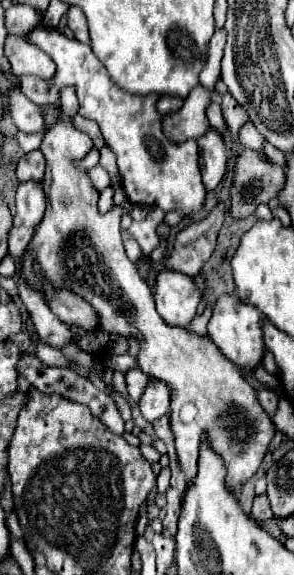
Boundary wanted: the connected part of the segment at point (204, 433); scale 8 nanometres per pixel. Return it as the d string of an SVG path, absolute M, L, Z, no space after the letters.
M61 88L59 104L55 108L59 116L47 128L41 142L41 152L47 160L43 186L49 208L27 246L23 276L33 288L41 290L31 272L31 260L37 260L43 274L55 286L67 288L69 284L75 294L97 308L101 330L137 336L141 342L147 340L147 352L139 352L137 356L139 368L147 376L159 378L173 388L171 430L175 434L177 458L185 474L187 488L193 484L193 476L197 474L201 442L207 440L227 468L225 486L231 492L237 492L261 466L275 426L257 402L255 390L243 380L241 370L233 368L233 364L217 352L217 346L209 336L197 336L181 326L165 324L157 314L153 292L139 276L137 264L127 258L119 234L119 218L123 210L129 210L133 204L125 202L121 208L113 208L107 214L97 210L99 192L93 188L87 170L75 164L87 156L93 142L73 124L79 108L73 88Z

